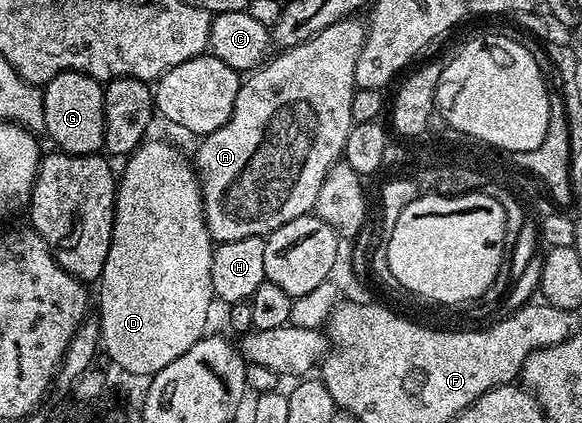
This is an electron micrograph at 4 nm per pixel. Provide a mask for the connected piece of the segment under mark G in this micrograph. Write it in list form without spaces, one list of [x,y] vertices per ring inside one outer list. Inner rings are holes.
[[[65,71],[41,88],[44,101],[44,135],[54,142],[53,146],[68,155],[92,155],[103,150],[104,141],[104,101],[102,100],[103,84],[79,71]]]

